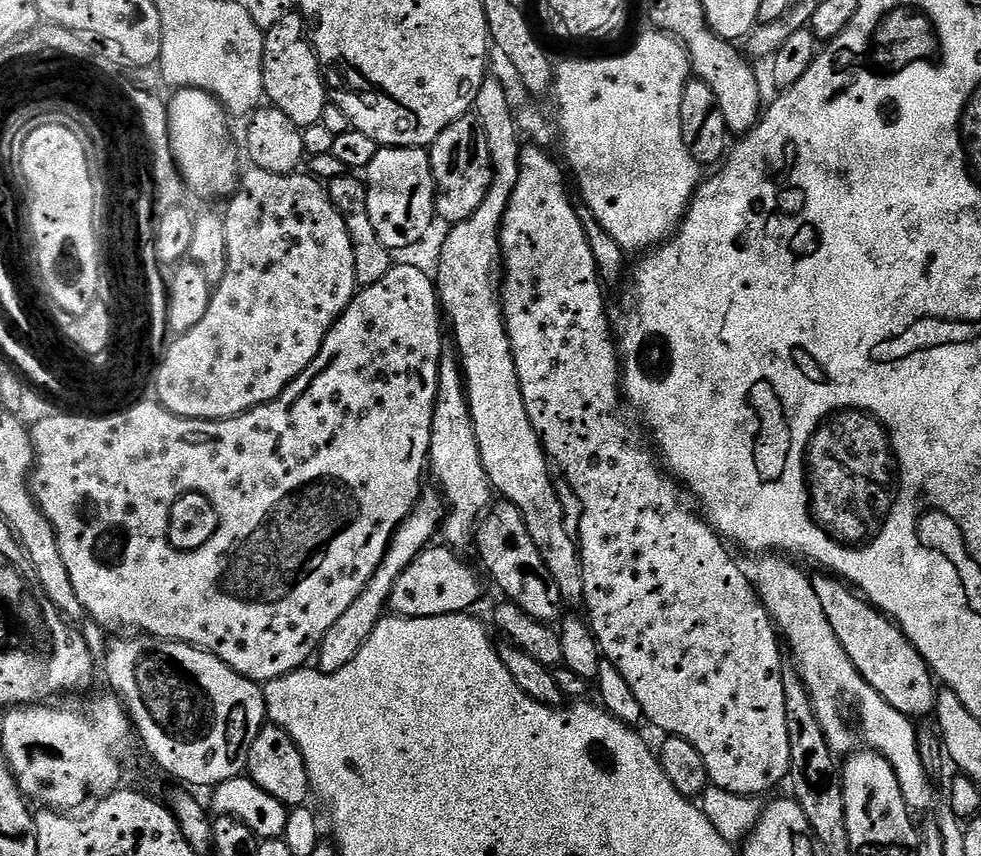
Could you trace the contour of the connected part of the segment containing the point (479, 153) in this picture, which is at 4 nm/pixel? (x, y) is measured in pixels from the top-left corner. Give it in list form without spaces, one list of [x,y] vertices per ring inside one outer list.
[[[475,115],[454,121],[430,145],[432,173],[436,179],[436,215],[448,226],[461,224],[482,206],[492,185],[492,159],[486,142],[486,130]]]

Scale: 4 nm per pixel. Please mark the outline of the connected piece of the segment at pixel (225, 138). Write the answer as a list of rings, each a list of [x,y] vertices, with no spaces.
[[[181,88],[175,95],[168,104],[168,125],[172,135],[172,152],[176,155],[176,165],[184,175],[187,191],[204,200],[223,201],[235,193],[242,175],[240,160],[236,157],[236,144],[228,129],[230,117],[224,105],[208,92]]]

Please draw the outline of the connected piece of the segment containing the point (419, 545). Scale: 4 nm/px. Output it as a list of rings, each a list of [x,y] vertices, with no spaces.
[[[425,487],[421,491],[416,509],[400,524],[400,529],[392,536],[388,550],[374,578],[366,586],[366,590],[352,603],[350,610],[346,610],[346,614],[342,614],[342,618],[338,618],[334,626],[330,626],[330,630],[320,641],[318,667],[321,672],[331,674],[342,670],[342,666],[350,666],[350,662],[354,662],[358,650],[362,650],[370,634],[374,634],[374,626],[378,626],[378,622],[384,619],[392,598],[392,591],[400,576],[419,558],[421,552],[435,541],[432,539],[441,531],[442,521],[446,515],[446,501],[435,487],[432,488]]]

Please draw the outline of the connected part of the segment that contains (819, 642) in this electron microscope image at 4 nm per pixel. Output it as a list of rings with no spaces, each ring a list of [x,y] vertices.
[[[768,554],[761,560],[764,561],[750,572],[752,586],[763,602],[764,609],[768,611],[772,623],[776,625],[779,635],[786,644],[788,639],[788,644],[796,655],[795,667],[812,695],[812,704],[824,727],[828,745],[837,754],[853,751],[852,736],[844,725],[843,714],[840,713],[840,703],[845,700],[846,703],[853,704],[860,715],[860,732],[868,743],[865,745],[873,752],[881,752],[890,766],[894,766],[894,774],[904,786],[904,796],[912,802],[913,807],[926,807],[928,785],[932,786],[934,781],[919,756],[917,725],[909,717],[894,710],[894,706],[890,706],[890,702],[886,702],[886,698],[882,698],[878,690],[871,688],[866,678],[858,674],[854,662],[850,660],[850,654],[846,654],[842,642],[838,640],[838,634],[834,634],[834,626],[830,626],[826,610],[822,610],[822,602],[818,602],[818,594],[814,594],[812,576],[804,573],[795,559],[784,554]]]

